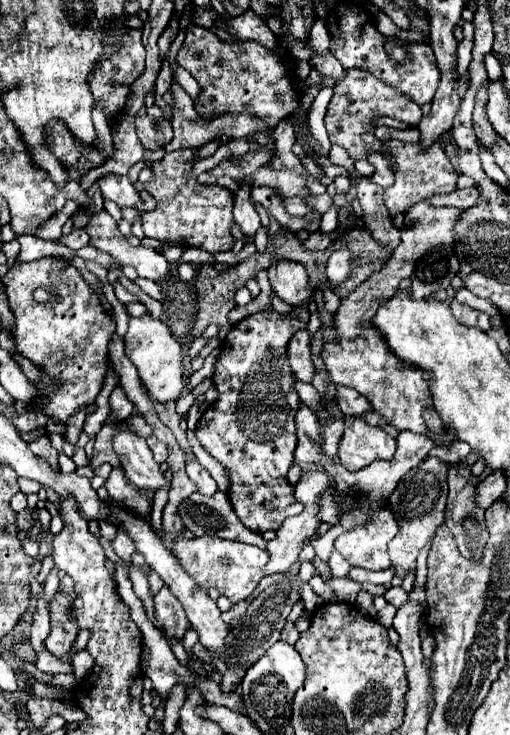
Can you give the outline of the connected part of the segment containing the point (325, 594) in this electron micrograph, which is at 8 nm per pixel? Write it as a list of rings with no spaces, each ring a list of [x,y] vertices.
[[[313,576],[311,580],[309,580],[309,586],[313,588],[313,592],[315,594],[319,594],[325,602],[335,602],[337,600],[337,596],[335,596],[335,592],[319,578],[319,576]]]

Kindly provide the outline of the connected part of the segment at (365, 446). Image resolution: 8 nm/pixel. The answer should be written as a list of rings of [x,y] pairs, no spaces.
[[[347,418],[337,456],[349,472],[357,472],[373,460],[391,460],[395,448],[395,438],[385,430],[367,426],[361,418]]]

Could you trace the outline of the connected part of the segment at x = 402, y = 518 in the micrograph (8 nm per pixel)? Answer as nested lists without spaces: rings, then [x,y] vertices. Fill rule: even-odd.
[[[427,456],[423,464],[419,464],[419,472],[409,472],[403,476],[387,498],[387,508],[395,512],[395,520],[399,524],[397,536],[389,542],[389,556],[395,570],[395,576],[405,578],[409,572],[415,572],[415,560],[423,546],[427,546],[433,538],[433,532],[439,524],[443,524],[445,514],[445,500],[447,500],[447,464],[435,456]],[[415,474],[415,476],[413,476]],[[415,544],[415,546],[413,546]]]

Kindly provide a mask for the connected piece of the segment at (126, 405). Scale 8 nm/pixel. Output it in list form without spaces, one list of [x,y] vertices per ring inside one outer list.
[[[115,386],[115,390],[109,396],[109,416],[117,416],[117,420],[125,420],[131,412],[133,412],[133,404],[127,400],[125,392],[121,390],[121,386]]]

